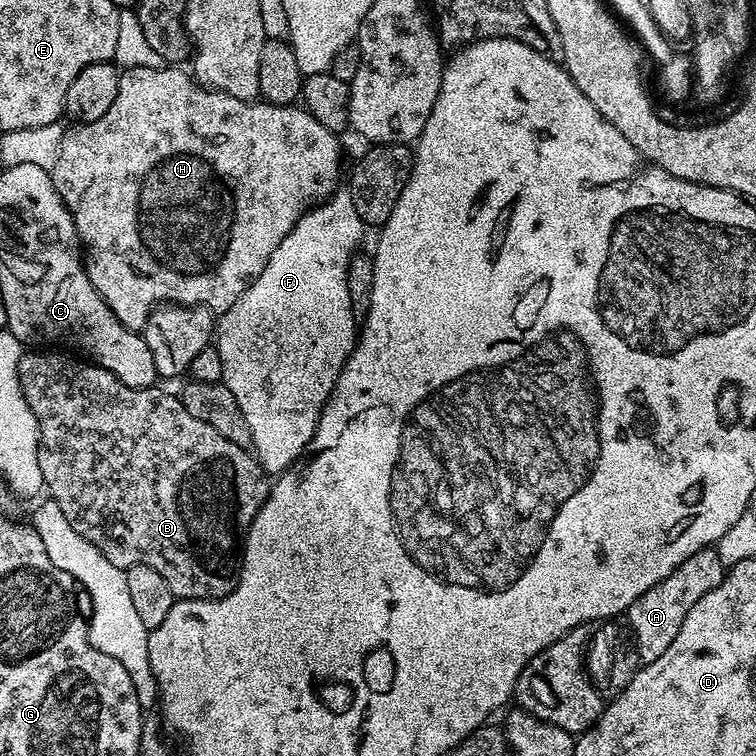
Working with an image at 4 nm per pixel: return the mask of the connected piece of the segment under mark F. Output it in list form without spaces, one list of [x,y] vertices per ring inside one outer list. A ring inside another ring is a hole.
[[[337,191],[327,202],[313,207],[301,216],[298,223],[290,230],[290,234],[286,234],[286,238],[282,238],[282,242],[274,250],[274,254],[270,254],[270,262],[266,262],[266,270],[262,270],[262,274],[258,274],[258,278],[241,294],[238,302],[234,302],[234,306],[227,308],[215,325],[214,344],[219,348],[222,358],[222,374],[224,375],[222,383],[228,387],[230,394],[234,394],[234,398],[242,410],[244,420],[248,424],[251,447],[256,447],[255,459],[265,473],[282,473],[298,457],[304,455],[305,448],[308,447],[308,443],[311,442],[312,436],[316,432],[316,423],[320,420],[320,412],[324,409],[324,403],[331,396],[336,380],[344,369],[348,356],[356,346],[358,322],[351,313],[350,294],[347,293],[347,266],[348,260],[351,259],[356,248],[354,246],[359,242],[363,232],[366,232],[366,225],[358,218],[347,191]]]

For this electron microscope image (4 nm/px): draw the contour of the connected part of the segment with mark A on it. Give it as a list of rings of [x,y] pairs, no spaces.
[[[715,547],[703,548],[690,554],[686,562],[682,562],[662,582],[650,586],[646,594],[642,594],[629,606],[626,613],[627,627],[636,642],[636,652],[644,664],[652,664],[654,658],[659,658],[668,649],[670,642],[682,630],[682,622],[686,622],[686,614],[702,598],[702,594],[710,594],[714,586],[724,580],[726,566],[722,558],[718,558]]]

